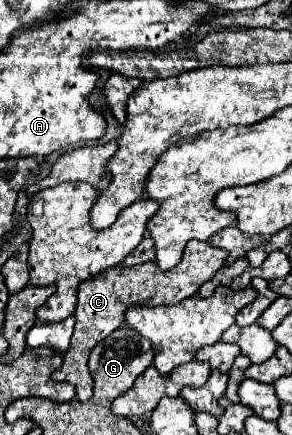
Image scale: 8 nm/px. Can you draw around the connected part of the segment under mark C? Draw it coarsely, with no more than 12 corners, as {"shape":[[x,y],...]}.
{"shape":[[189,241],[171,271],[113,267],[77,289],[75,331],[51,381],[93,397],[91,349],[127,307],[193,297],[225,253]]}

